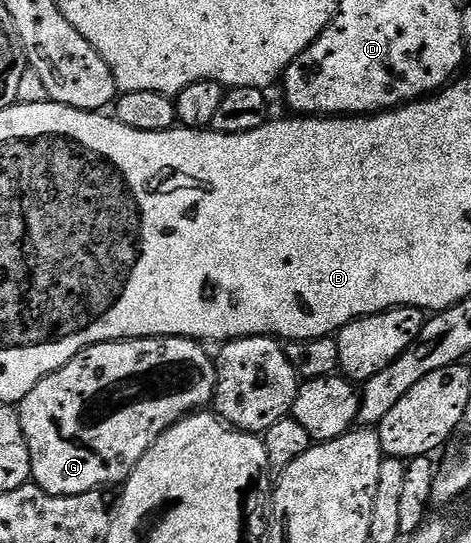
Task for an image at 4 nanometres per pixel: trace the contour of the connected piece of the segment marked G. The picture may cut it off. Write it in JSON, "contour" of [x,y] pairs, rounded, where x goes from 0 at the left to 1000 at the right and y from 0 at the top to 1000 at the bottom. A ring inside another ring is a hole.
{"contour":[[[282,621],[268,628],[225,628],[212,635],[193,635],[176,643],[138,676],[130,676],[117,687],[104,689],[62,727],[53,727],[38,740],[36,751],[45,772],[45,794],[53,801],[53,816],[62,823],[62,845],[66,847],[66,886],[81,893],[104,912],[123,915],[153,915],[174,908],[200,908],[217,902],[217,893],[244,893],[268,888],[270,877],[291,860],[291,853],[342,808],[352,790],[367,786],[389,768],[403,761],[437,755],[456,737],[456,707],[461,705],[459,667],[446,665],[429,646],[420,626],[403,621]]]}

